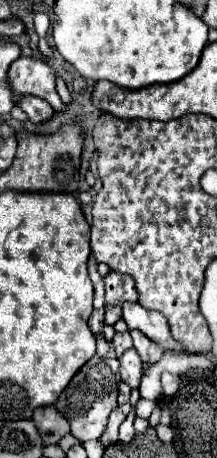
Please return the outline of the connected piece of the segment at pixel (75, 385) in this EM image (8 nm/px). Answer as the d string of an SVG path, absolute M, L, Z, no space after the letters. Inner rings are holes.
M92 356L92 360L88 360L88 364L82 366L82 370L78 370L78 374L70 380L66 390L60 394L56 406L60 408L60 412L66 412L68 420L70 420L72 434L78 440L82 440L82 442L98 440L104 434L106 422L108 422L108 414L118 406L116 404L118 382L120 382L118 358Z

